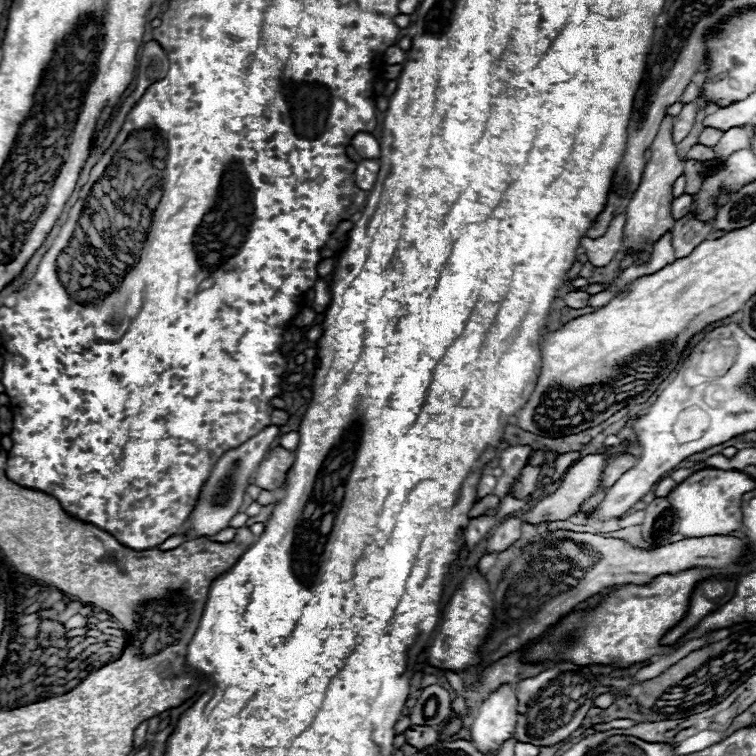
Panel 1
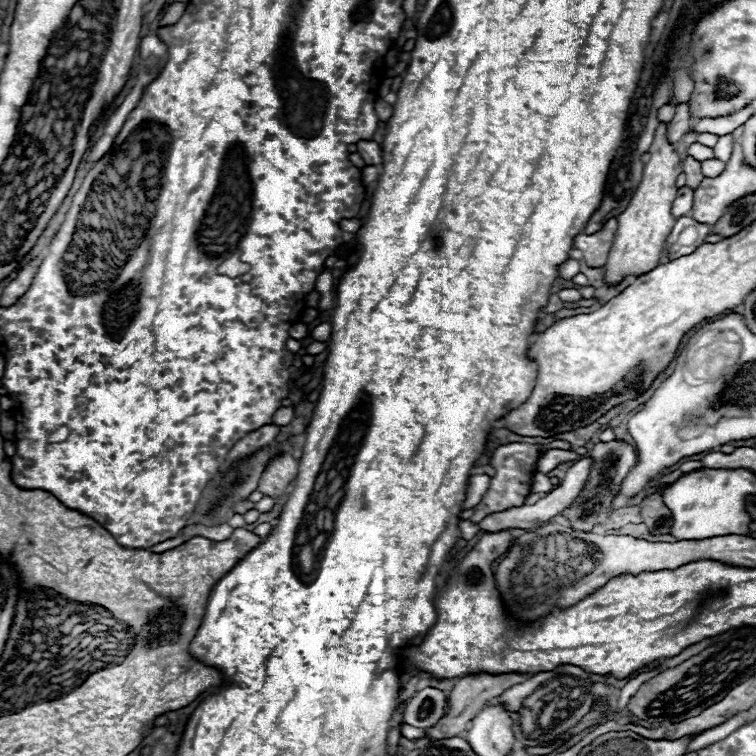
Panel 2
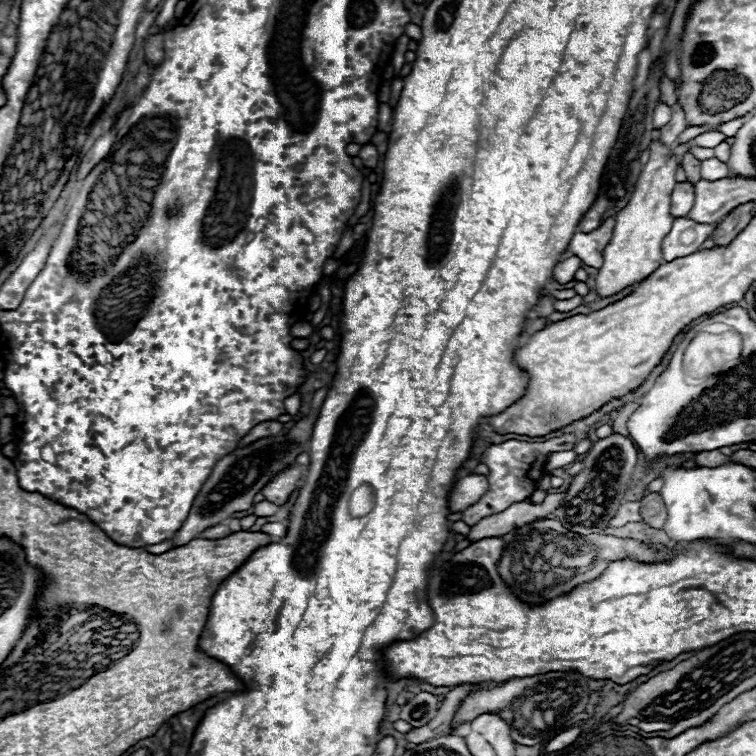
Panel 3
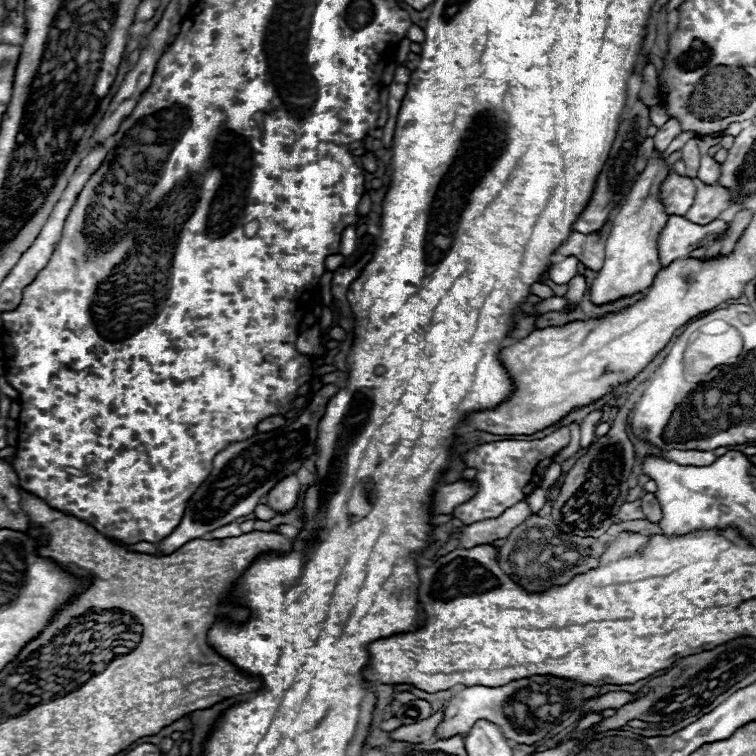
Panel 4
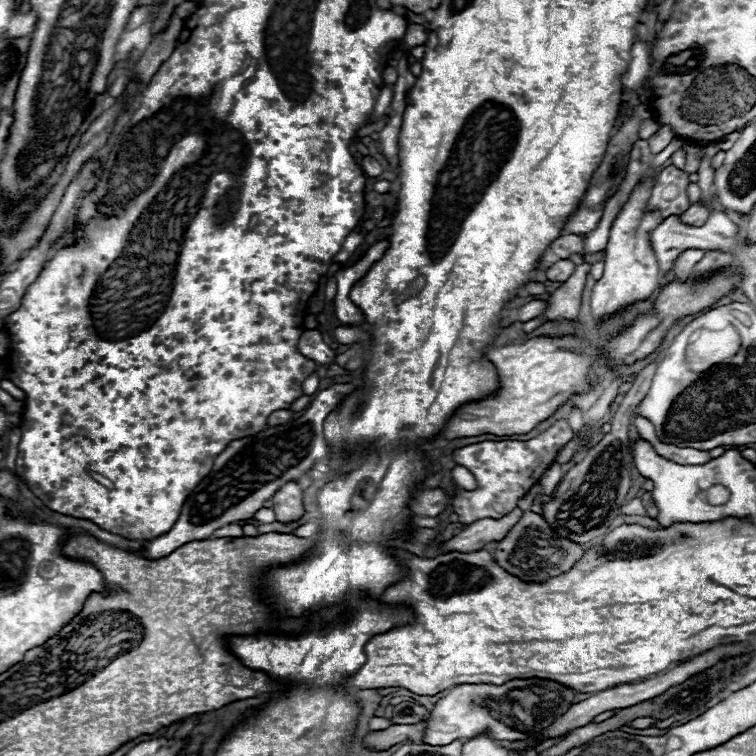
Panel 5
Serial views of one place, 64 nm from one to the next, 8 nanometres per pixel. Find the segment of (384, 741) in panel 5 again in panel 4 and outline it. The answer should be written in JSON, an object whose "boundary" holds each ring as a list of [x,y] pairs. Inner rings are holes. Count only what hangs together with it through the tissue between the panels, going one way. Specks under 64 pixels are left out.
{"boundary":[[[436,712],[434,716],[430,716],[430,718],[426,718],[426,720],[418,722],[418,724],[400,726],[400,728],[390,732],[390,740],[402,740],[402,742],[412,742],[412,744],[428,742],[440,720],[442,720],[442,712]]]}

